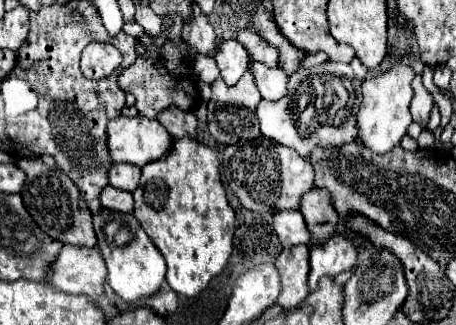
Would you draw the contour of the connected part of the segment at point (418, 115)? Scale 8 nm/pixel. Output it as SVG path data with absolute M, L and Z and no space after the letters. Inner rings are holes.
M416 75L416 77L414 77L412 89L414 89L414 99L412 99L412 105L410 105L410 113L412 113L414 121L420 123L422 129L426 129L428 115L430 115L430 109L432 109L432 105L434 105L434 97L432 97L430 91L422 85L422 75Z

